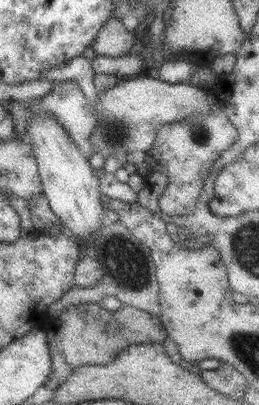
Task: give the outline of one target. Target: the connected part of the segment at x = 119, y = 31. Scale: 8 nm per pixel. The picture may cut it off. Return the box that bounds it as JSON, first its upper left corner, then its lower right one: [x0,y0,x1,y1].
[90,16,133,57]

